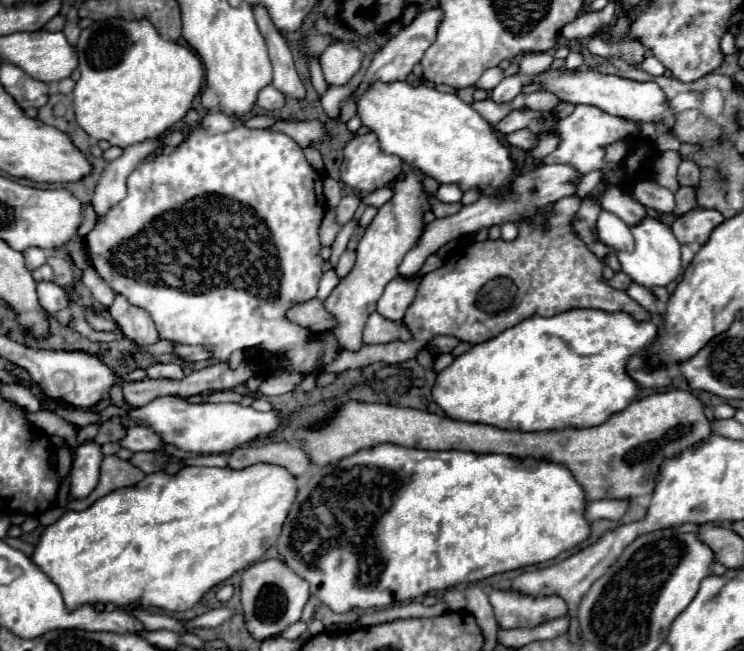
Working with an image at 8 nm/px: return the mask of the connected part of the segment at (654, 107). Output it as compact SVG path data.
M549 67L535 75L525 75L525 85L539 85L541 91L549 91L557 95L561 101L569 103L585 103L595 105L601 111L625 119L637 119L637 121L659 121L659 115L669 107L665 93L655 83L637 83L631 79L615 77L615 75L603 75L595 69L581 67L581 69L555 69Z

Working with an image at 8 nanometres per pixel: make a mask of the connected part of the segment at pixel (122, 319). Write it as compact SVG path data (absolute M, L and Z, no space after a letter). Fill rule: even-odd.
M121 295L115 297L113 305L109 307L111 317L117 321L117 325L121 327L121 331L125 333L127 339L143 345L143 343L155 343L159 339L159 333L155 329L153 319L149 317L149 313L141 307L129 305L129 301Z

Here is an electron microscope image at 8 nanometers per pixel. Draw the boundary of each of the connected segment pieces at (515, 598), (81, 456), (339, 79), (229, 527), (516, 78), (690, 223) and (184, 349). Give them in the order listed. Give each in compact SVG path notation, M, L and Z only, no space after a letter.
M491 589L489 603L499 627L503 625L503 629L537 627L545 621L565 617L569 611L561 597L525 597L525 593L513 589Z
M87 441L77 447L77 457L73 459L73 467L69 475L69 497L71 499L85 499L97 487L101 459L103 455L97 443Z
M331 43L319 61L329 85L347 85L361 69L363 53L349 43Z
M257 463L245 469L231 469L231 467L181 467L177 473L151 473L145 475L143 481L139 481L133 487L117 489L101 499L97 499L89 509L83 511L67 510L57 519L53 525L45 527L41 541L35 547L33 561L45 571L45 575L61 589L67 609L75 609L81 603L115 603L117 607L161 607L167 611L187 611L191 609L213 585L223 583L233 573L247 569L249 565L261 561L265 551L275 545L277 537L281 535L283 521L293 505L293 497L297 495L297 477L293 477L285 467L269 465L269 463Z
M513 75L513 77L505 77L493 91L491 91L491 99L495 103L509 103L513 101L523 89L523 77L521 75Z
M691 209L689 213L685 213L683 217L679 217L671 229L675 233L675 237L679 239L679 243L687 243L687 245L703 245L711 231L723 223L725 217L719 211L711 211L711 209Z
M179 345L175 347L175 355L179 355L185 361L203 361L203 359L211 359L213 351L203 345Z

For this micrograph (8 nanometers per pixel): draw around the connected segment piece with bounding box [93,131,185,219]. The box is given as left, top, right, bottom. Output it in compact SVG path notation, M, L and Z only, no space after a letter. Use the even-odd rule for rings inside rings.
M173 131L155 143L129 147L129 149L125 149L123 157L111 161L105 167L101 181L99 181L95 195L93 195L93 209L95 209L97 219L105 217L105 213L127 195L127 177L145 157L157 153L161 145L179 145L183 139L185 139L185 133Z

